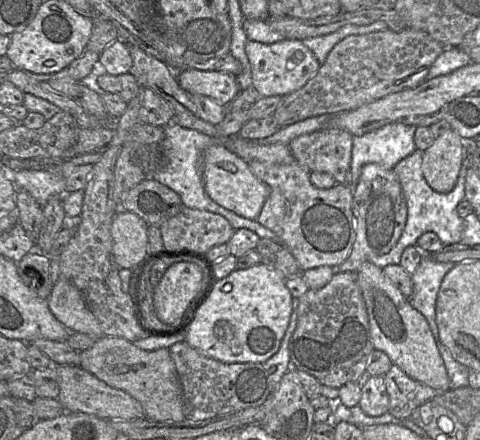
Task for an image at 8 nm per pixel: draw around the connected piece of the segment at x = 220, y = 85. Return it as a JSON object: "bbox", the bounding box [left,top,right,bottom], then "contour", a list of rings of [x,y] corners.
{"bbox":[176,68,241,105],"contour":[[[191,68],[178,71],[176,78],[186,92],[210,97],[222,105],[230,104],[241,91],[236,75],[231,72]]]}

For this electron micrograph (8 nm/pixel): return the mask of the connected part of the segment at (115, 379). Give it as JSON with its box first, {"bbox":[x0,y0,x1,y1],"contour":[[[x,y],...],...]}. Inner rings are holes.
{"bbox":[78,335,185,422],"contour":[[[104,335],[97,338],[90,348],[80,352],[78,366],[106,382],[109,386],[121,389],[139,401],[145,418],[156,422],[182,422],[185,420],[182,405],[182,386],[169,348],[143,350],[125,338]]]}

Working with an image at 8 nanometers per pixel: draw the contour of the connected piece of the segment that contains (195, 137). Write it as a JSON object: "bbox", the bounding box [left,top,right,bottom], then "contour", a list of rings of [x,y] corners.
{"bbox":[154,124,281,243],"contour":[[[169,124],[164,126],[164,134],[165,136],[163,141],[160,143],[160,146],[167,157],[167,166],[154,175],[154,180],[175,191],[181,197],[183,206],[219,214],[226,218],[235,230],[241,228],[249,229],[256,233],[260,238],[268,238],[281,243],[281,240],[273,231],[262,226],[257,220],[250,220],[237,215],[236,213],[217,204],[207,194],[203,179],[204,152],[212,145],[223,145],[227,147],[227,137],[212,138],[196,130],[188,129],[178,124]]]}

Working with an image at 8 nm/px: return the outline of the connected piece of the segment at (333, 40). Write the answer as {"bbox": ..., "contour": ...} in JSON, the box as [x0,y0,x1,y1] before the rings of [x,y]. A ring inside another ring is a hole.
{"bbox":[302,20,387,65],"contour":[[[382,20],[367,25],[347,24],[332,33],[307,38],[302,40],[302,42],[314,53],[319,64],[322,65],[333,47],[347,36],[368,34],[386,30],[387,28],[387,24]]]}

